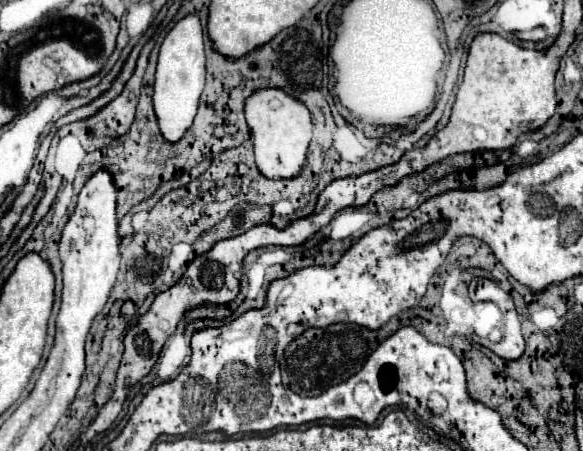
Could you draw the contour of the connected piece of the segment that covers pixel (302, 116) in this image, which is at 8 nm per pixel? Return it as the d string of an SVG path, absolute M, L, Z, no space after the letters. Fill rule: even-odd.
M262 88L246 98L246 122L254 140L254 154L260 172L268 178L288 180L298 176L304 166L308 142L312 136L310 112L298 98L280 88Z

